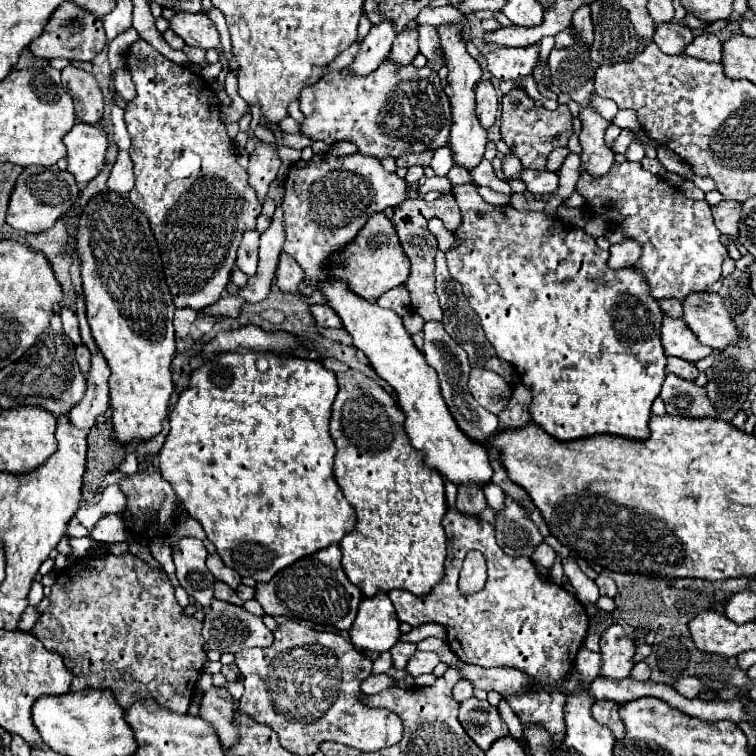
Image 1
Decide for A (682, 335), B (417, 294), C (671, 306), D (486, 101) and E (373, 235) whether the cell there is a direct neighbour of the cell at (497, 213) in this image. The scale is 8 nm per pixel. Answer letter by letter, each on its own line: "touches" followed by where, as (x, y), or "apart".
A: touches (660, 337)
B: touches (457, 205)
C: touches (659, 308)
D: apart
E: apart

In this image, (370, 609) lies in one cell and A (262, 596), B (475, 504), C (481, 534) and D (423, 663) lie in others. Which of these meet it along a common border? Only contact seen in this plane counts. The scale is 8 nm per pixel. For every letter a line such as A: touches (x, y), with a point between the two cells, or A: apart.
A: touches (355, 615)
B: apart
C: touches (393, 607)
D: apart

